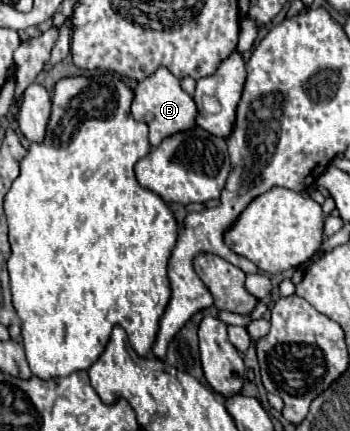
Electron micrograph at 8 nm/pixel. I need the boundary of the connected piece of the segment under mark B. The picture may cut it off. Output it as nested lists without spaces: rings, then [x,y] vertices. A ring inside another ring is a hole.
[[[159,67],[149,79],[137,81],[135,89],[133,89],[133,103],[131,103],[131,115],[137,121],[145,121],[149,125],[149,143],[151,147],[157,147],[157,143],[161,143],[161,139],[177,133],[177,131],[185,131],[195,127],[195,117],[197,117],[197,105],[193,101],[191,95],[187,95],[181,85],[179,79],[165,67]]]

